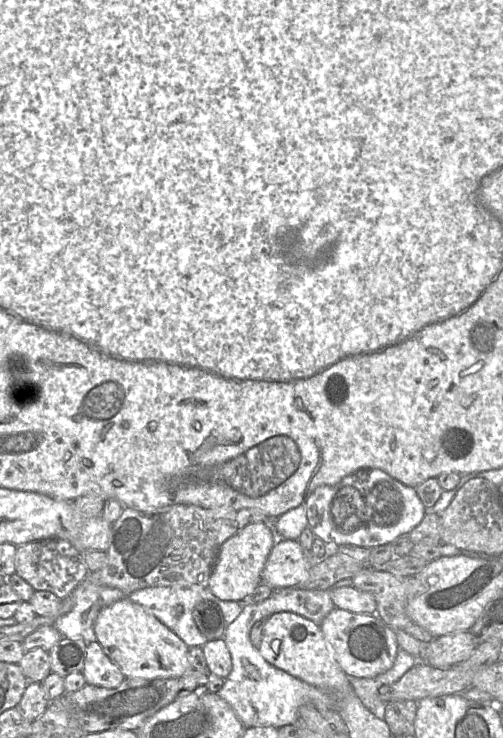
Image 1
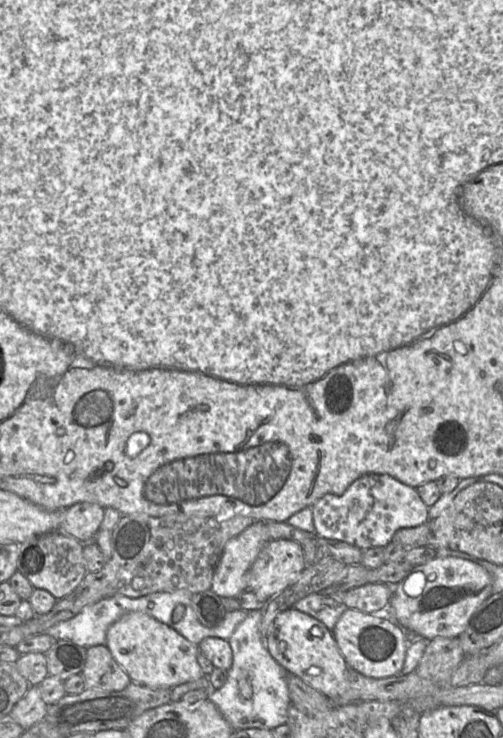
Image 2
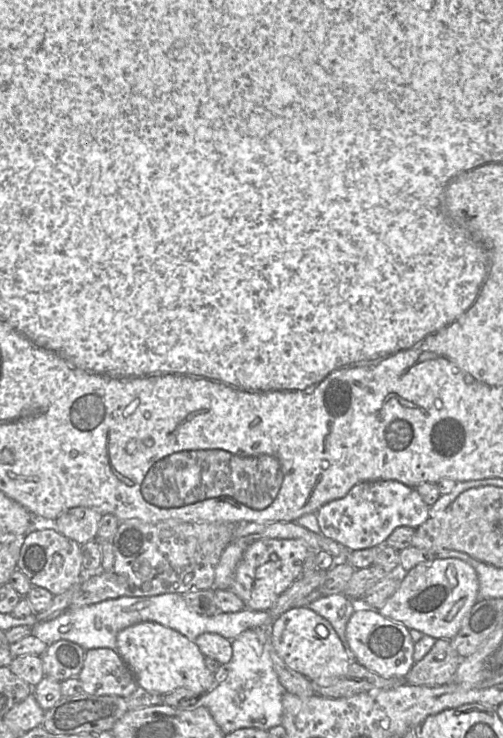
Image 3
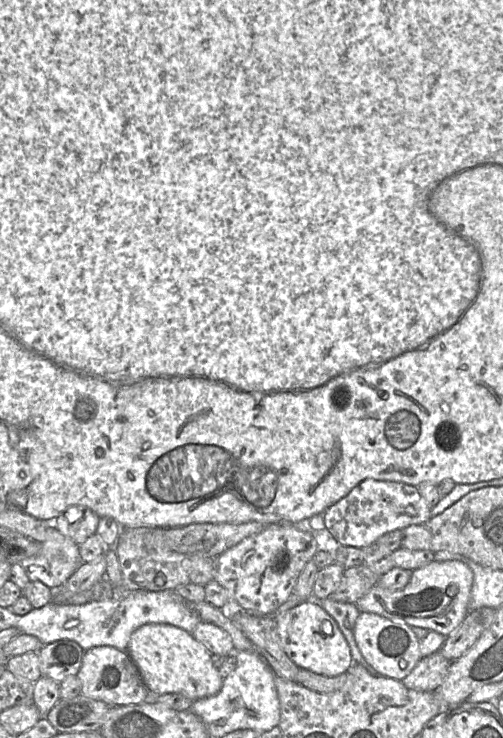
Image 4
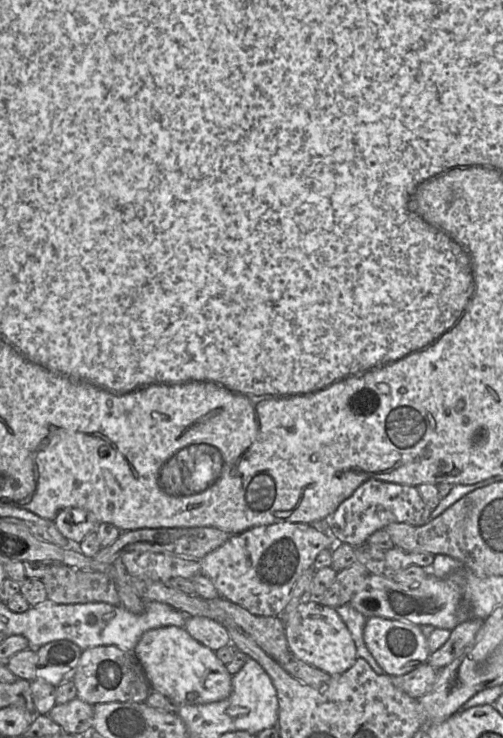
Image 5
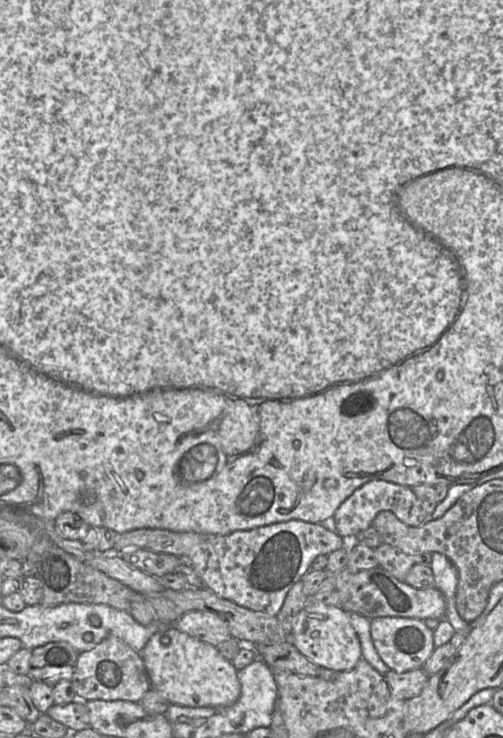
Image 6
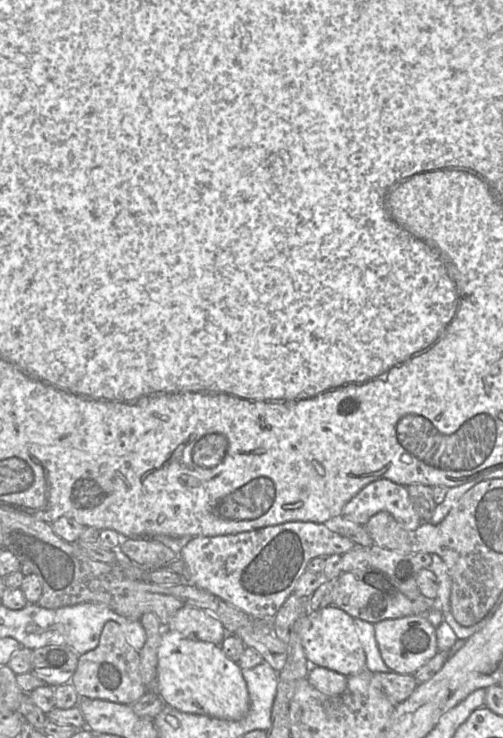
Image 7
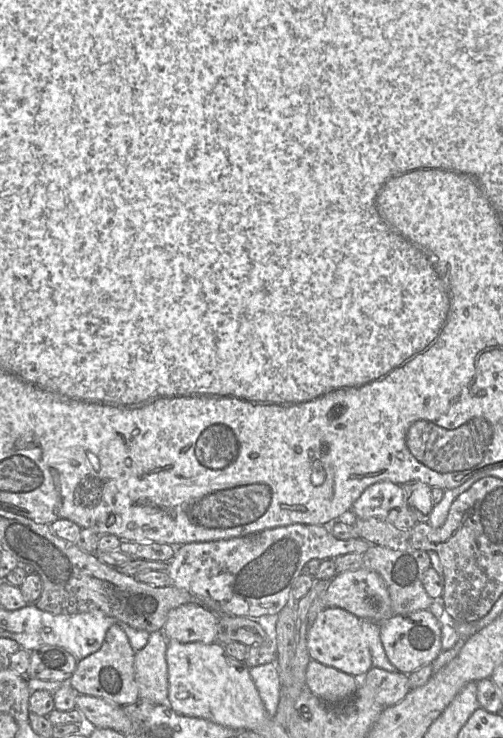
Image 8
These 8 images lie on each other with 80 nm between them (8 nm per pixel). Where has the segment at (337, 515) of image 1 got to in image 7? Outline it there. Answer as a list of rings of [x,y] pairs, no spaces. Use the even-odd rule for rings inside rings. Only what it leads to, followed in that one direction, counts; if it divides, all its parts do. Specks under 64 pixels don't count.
[[[388,479],[367,484],[344,506],[340,516],[364,526],[380,511],[390,513],[406,530],[414,530],[422,523],[413,507],[407,488]]]

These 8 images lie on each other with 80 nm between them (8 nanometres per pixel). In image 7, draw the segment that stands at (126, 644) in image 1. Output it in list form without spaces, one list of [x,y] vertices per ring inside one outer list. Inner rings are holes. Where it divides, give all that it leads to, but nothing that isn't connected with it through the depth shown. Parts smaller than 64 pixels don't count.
[[[163,629],[158,648],[156,692],[165,705],[181,712],[224,720],[240,720],[250,708],[242,669],[224,654],[220,645],[190,639],[168,629]]]

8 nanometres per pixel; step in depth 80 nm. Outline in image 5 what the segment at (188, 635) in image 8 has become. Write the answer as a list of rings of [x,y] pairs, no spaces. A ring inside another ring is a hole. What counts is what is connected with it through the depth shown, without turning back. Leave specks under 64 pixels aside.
[[[188,616],[184,629],[195,640],[213,651],[217,651],[231,642],[226,628],[207,617]]]

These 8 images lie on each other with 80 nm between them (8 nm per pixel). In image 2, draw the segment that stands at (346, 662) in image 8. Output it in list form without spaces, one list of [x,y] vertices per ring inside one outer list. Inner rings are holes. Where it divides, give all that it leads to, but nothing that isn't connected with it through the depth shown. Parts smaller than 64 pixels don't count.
[[[291,607],[280,612],[269,627],[266,649],[287,672],[325,695],[334,705],[340,705],[347,690],[348,666],[330,631],[322,622]]]

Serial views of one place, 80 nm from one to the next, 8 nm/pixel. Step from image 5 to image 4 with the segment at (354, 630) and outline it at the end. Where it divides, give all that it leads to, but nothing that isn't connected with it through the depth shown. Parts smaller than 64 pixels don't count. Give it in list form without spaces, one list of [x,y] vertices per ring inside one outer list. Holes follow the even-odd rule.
[[[326,598],[318,602],[337,623],[350,647],[353,662],[362,665],[372,676],[380,676],[377,671],[366,662],[355,642],[353,629],[361,613],[355,603],[337,602],[331,598]]]

